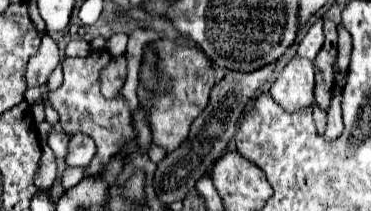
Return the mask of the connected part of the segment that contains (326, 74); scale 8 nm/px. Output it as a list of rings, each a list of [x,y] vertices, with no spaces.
[[[323,21],[325,45],[315,59],[315,103],[323,111],[329,109],[335,87],[335,61],[337,61],[337,27],[333,21]]]

